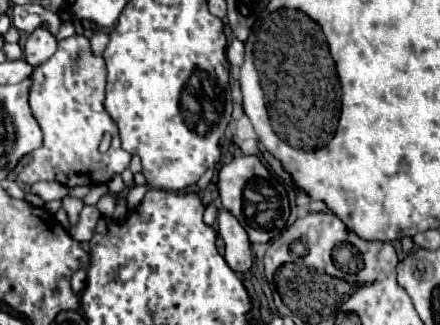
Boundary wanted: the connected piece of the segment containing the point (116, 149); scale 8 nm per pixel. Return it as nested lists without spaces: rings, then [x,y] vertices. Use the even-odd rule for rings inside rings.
[[[72,35],[68,39],[62,39],[58,43],[58,51],[38,69],[32,73],[32,87],[30,87],[30,109],[44,133],[44,143],[40,149],[32,151],[30,163],[22,167],[18,173],[18,181],[26,185],[34,185],[36,181],[58,181],[66,187],[76,187],[76,185],[102,185],[108,183],[114,173],[122,173],[124,167],[130,165],[130,153],[126,153],[120,147],[120,137],[118,137],[118,127],[106,113],[102,101],[104,101],[104,87],[106,87],[106,63],[102,55],[96,55],[90,47],[90,39],[84,35]],[[104,131],[112,133],[112,145],[106,155],[98,151],[100,139]]]

